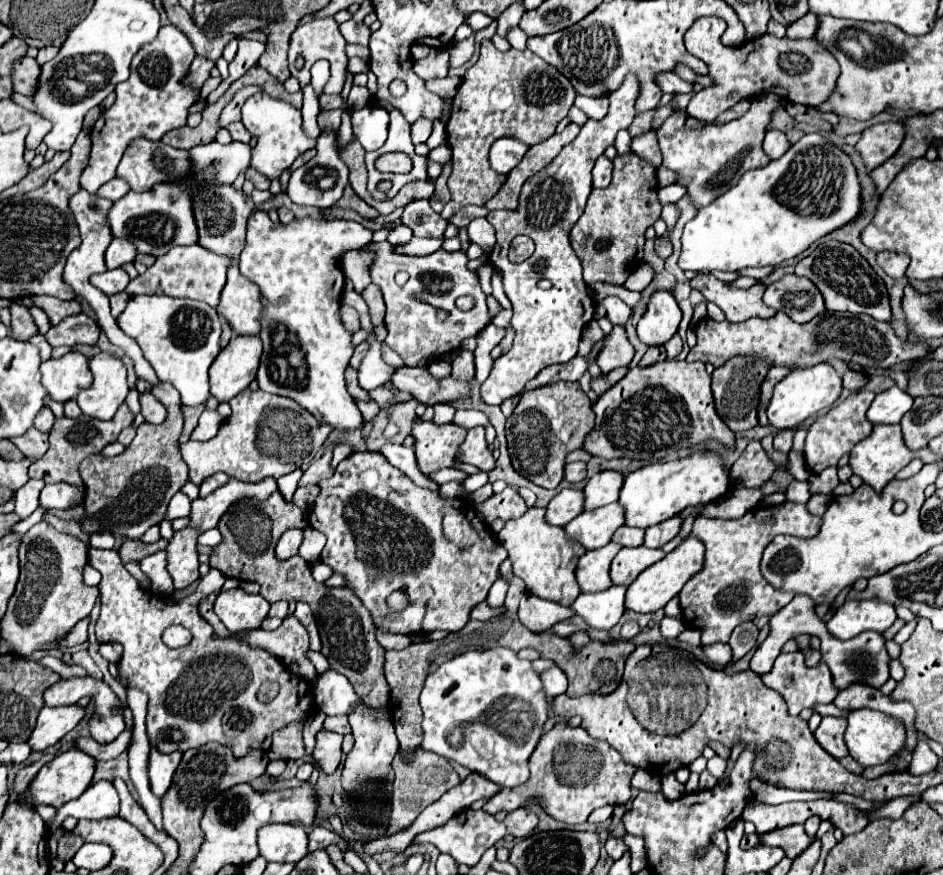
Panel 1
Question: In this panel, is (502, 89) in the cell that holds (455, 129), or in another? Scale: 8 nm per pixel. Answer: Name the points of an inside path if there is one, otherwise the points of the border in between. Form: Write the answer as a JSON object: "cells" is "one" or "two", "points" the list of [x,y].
{"cells":"one","points":[[456,126],[488,109]]}

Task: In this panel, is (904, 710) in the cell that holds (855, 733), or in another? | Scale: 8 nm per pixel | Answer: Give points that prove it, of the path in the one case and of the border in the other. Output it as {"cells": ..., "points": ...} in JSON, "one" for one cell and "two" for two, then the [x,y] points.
{"cells":"two","points":[[849,711],[869,708],[902,719],[905,722],[905,731],[907,731],[905,747]]}

